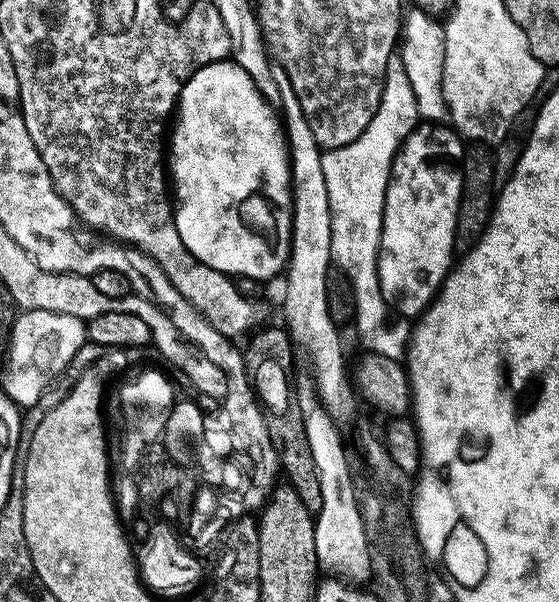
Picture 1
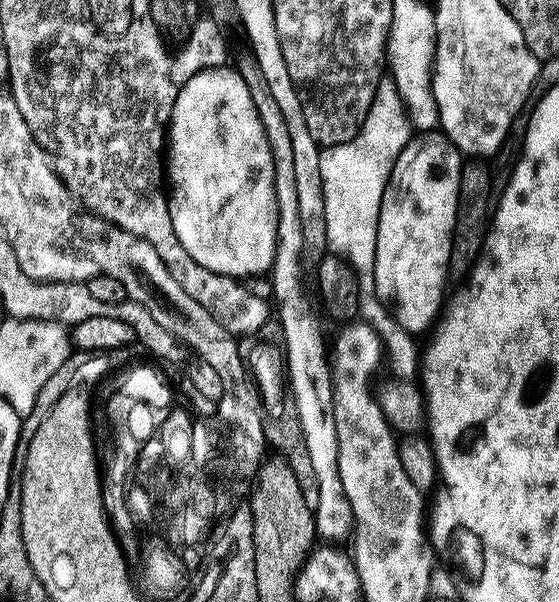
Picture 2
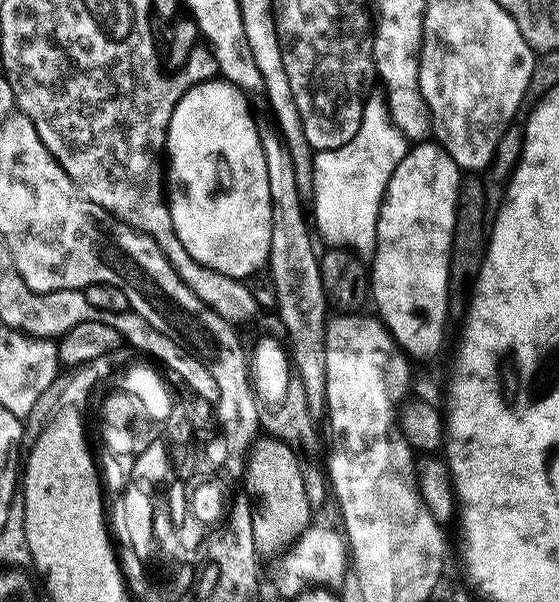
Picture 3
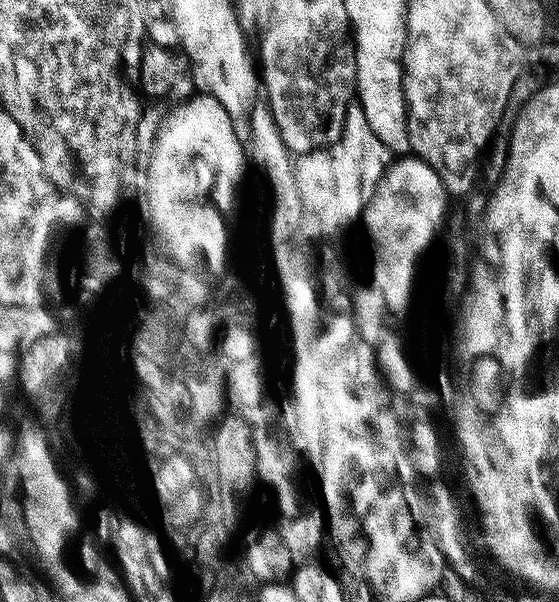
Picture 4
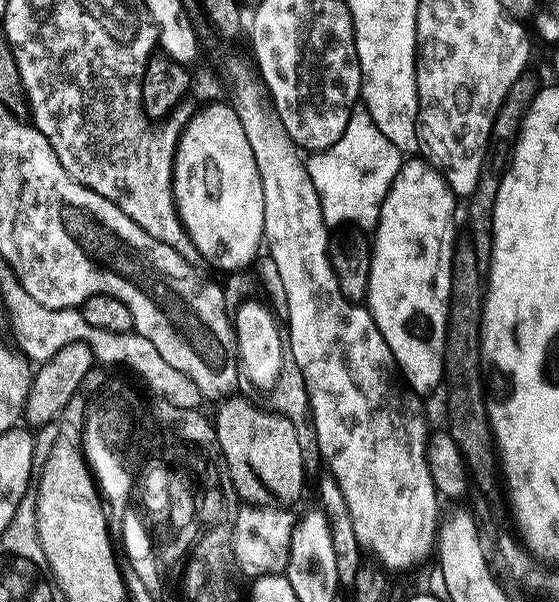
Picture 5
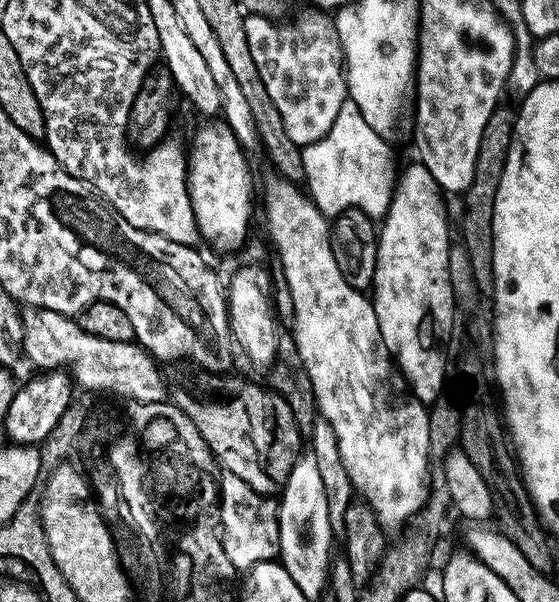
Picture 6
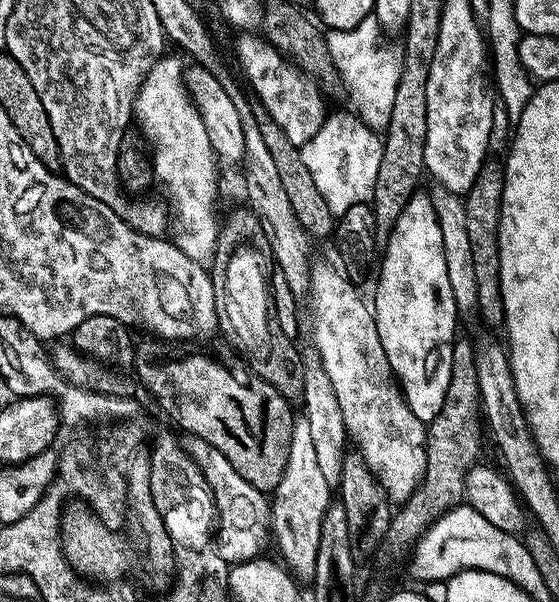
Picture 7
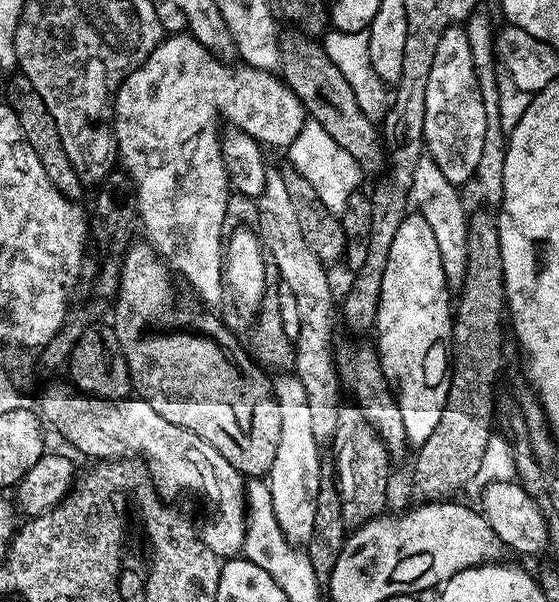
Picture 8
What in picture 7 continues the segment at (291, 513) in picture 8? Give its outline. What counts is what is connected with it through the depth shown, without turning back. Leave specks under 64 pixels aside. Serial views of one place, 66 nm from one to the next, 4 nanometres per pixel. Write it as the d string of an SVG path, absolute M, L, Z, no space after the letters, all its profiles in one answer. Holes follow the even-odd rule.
M304 414L298 415L293 424L291 421L288 441L290 450L286 468L270 500L270 532L273 537L276 535L276 544L280 547L279 559L286 565L287 571L296 578L310 578L318 558L318 538L322 532L322 518L330 503L330 487L318 466L317 452Z

